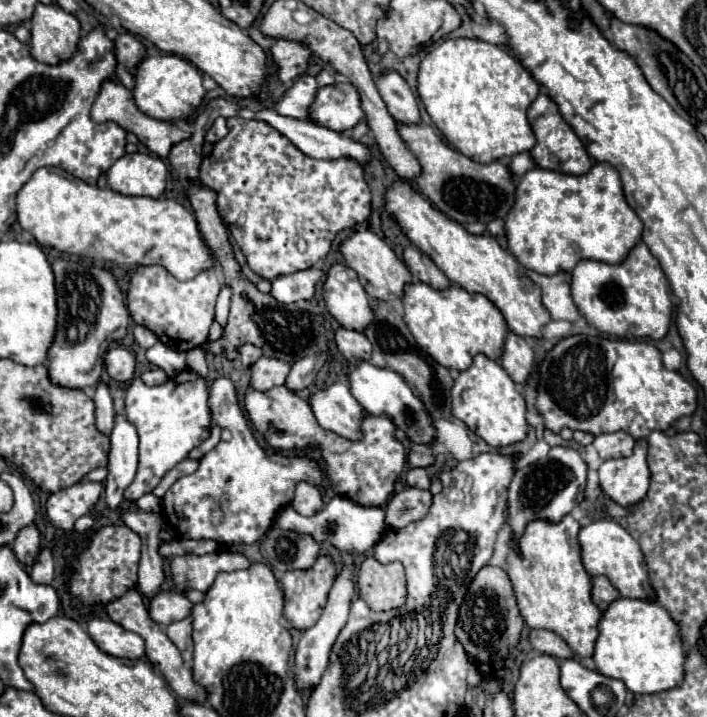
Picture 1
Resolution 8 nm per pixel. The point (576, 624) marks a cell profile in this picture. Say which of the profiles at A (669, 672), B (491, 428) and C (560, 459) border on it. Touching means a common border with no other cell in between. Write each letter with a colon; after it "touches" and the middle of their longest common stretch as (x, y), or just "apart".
A: touches (597, 634)
B: apart
C: touches (539, 519)

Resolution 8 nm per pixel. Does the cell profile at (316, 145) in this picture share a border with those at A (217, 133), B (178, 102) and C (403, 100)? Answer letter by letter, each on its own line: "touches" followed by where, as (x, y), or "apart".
A: apart
B: apart
C: apart

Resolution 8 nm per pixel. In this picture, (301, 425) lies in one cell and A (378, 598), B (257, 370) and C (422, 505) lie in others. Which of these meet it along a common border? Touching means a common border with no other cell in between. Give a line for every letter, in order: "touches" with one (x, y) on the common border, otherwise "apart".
A: apart
B: touches (265, 391)
C: touches (389, 499)

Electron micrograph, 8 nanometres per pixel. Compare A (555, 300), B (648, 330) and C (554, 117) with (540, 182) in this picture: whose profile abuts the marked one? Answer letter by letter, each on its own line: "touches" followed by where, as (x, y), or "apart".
A: touches (546, 274)
B: touches (605, 261)
C: touches (565, 172)

